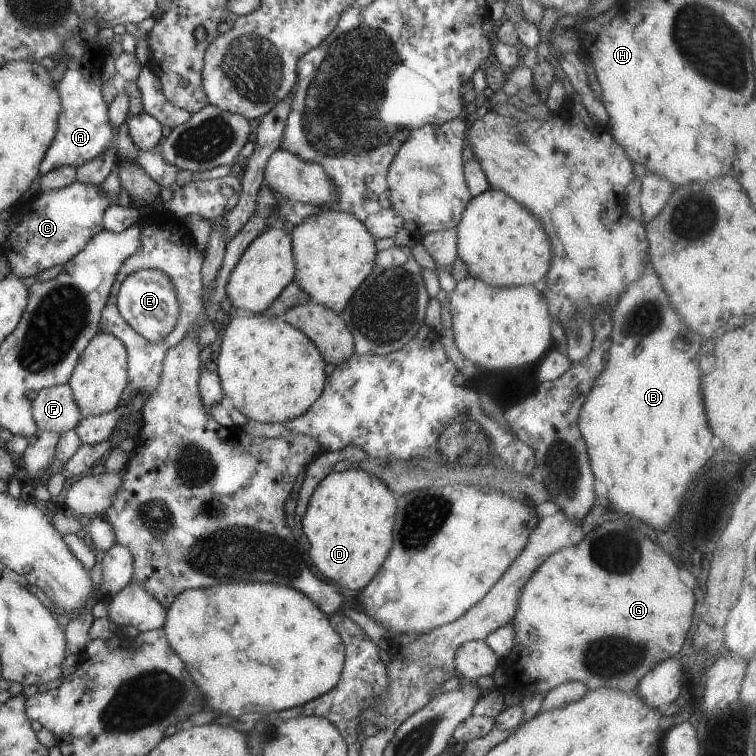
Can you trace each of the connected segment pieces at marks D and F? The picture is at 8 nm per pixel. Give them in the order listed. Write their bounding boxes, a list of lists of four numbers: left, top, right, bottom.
[[301,468,395,590],[31,383,81,435]]

